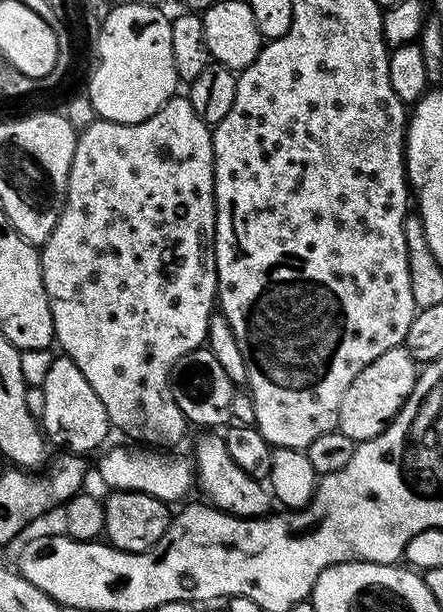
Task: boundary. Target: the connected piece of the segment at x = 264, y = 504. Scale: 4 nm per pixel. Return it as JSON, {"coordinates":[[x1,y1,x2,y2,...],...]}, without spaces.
{"coordinates":[[207,429,202,432,203,443,195,447,193,454,193,466,198,490,207,494,206,502,210,506,218,507,220,511,236,520,259,519,272,510,273,492,262,479,249,477,242,469,233,465,233,457,229,457,229,449,225,449,225,441,222,434,215,429]]}

